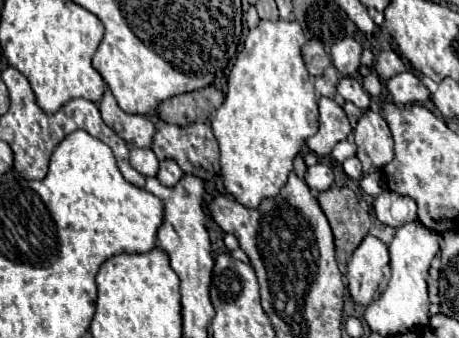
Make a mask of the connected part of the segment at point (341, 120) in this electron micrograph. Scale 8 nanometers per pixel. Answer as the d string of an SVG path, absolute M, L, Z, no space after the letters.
M319 97L319 131L309 137L305 143L311 151L315 151L317 155L329 155L331 149L335 147L335 143L347 139L351 135L351 127L347 121L345 111L329 97Z

